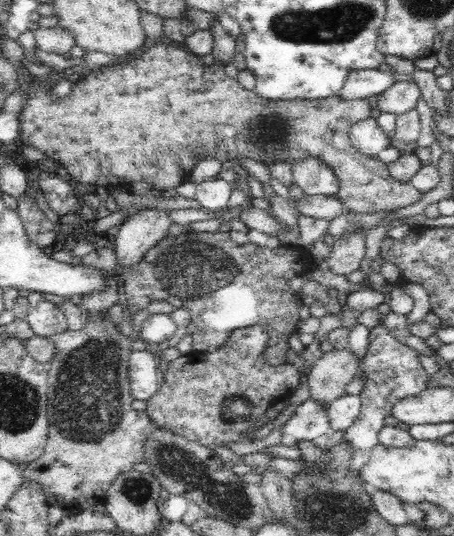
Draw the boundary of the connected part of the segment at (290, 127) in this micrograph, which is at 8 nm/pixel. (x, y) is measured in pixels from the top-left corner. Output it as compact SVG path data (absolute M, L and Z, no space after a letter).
M165 40L156 41L149 50L143 52L140 56L130 56L128 60L124 61L122 67L116 66L116 69L108 69L108 66L96 66L90 73L73 83L71 92L65 97L54 96L53 89L46 90L44 84L36 84L31 81L24 83L22 86L27 86L29 92L27 93L26 101L22 109L16 113L18 115L18 122L20 122L19 143L32 145L36 149L40 149L47 157L60 161L64 167L68 167L68 172L74 180L83 183L102 185L105 187L106 183L112 183L121 188L133 181L142 181L148 183L149 188L156 188L160 190L171 189L177 187L179 184L186 181L190 172L200 161L204 161L206 157L216 157L221 162L226 160L237 159L254 159L262 164L272 163L272 161L287 161L290 164L313 157L314 159L322 160L328 167L333 168L333 172L339 181L339 190L337 198L342 202L342 206L346 206L346 211L356 213L374 212L381 213L381 211L397 210L401 207L406 207L422 198L422 192L418 191L410 182L403 182L396 179L388 170L388 164L379 159L369 158L358 152L355 147L349 142L348 133L350 127L354 123L364 121L370 118L370 111L372 111L372 98L344 100L340 96L332 98L318 98L318 99L295 99L282 101L266 101L264 98L258 97L254 90L248 90L237 80L232 78L224 72L225 64L214 61L213 64L207 66L202 62L201 57L198 57L192 52L188 52L184 46L169 43Z

